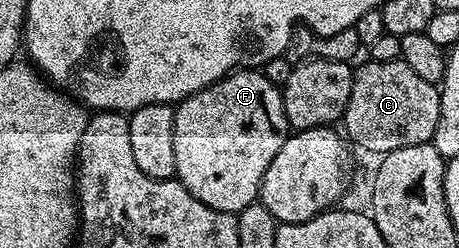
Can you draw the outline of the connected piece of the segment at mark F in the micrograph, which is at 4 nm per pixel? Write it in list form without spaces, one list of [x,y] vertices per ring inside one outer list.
[[[237,70],[179,101],[174,111],[175,179],[186,186],[198,202],[206,202],[206,206],[214,210],[238,214],[246,206],[257,203],[266,166],[274,162],[274,154],[282,150],[282,142],[290,135],[281,89],[271,84],[263,71]]]

